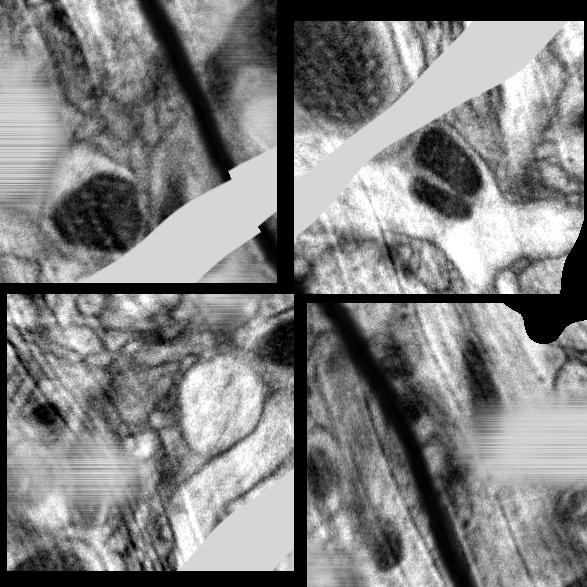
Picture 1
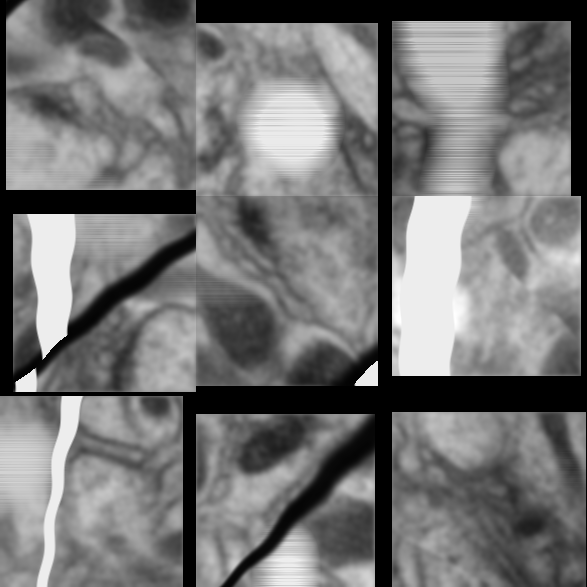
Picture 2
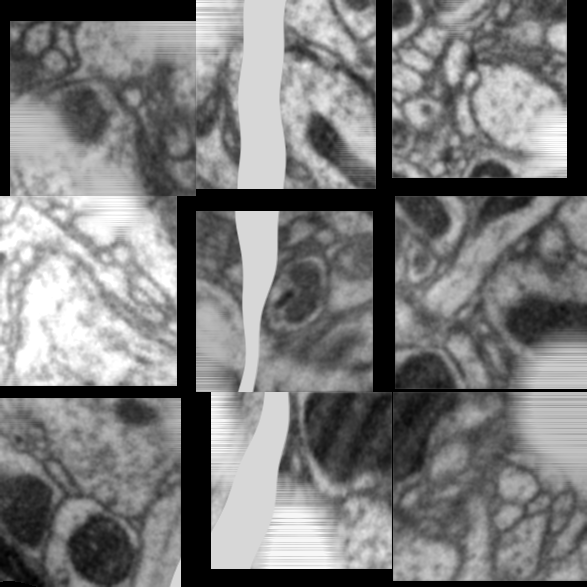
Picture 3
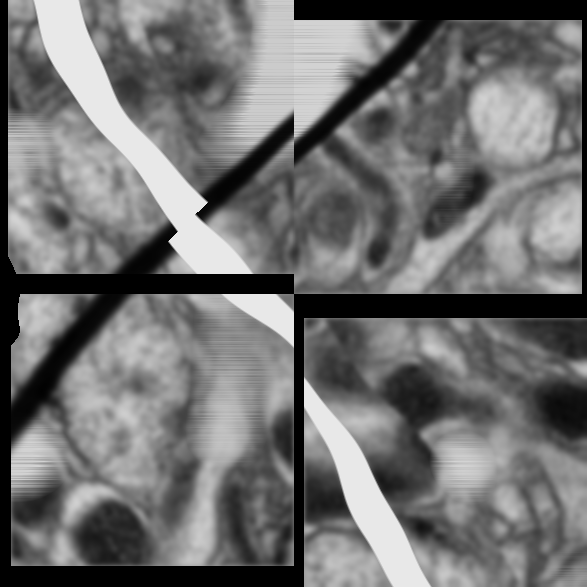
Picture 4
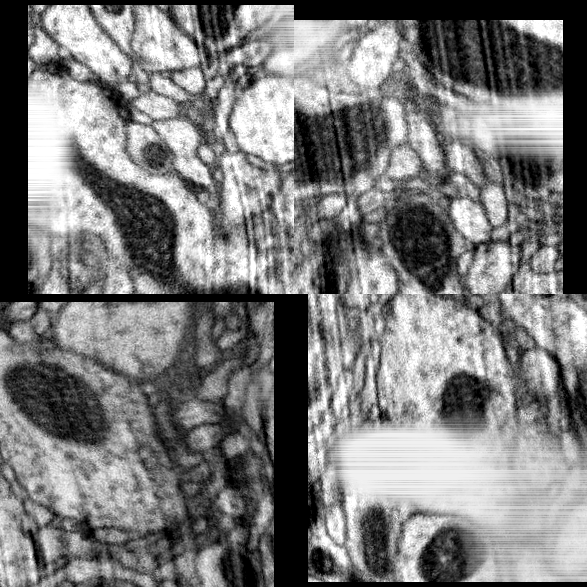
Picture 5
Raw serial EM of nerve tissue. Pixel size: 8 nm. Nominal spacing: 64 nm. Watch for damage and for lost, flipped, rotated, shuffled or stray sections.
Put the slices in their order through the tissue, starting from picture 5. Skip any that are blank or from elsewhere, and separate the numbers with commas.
5, 3, 4, 2, 1

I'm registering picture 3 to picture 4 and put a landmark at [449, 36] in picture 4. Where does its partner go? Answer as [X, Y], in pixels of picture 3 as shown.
[450, 49]

